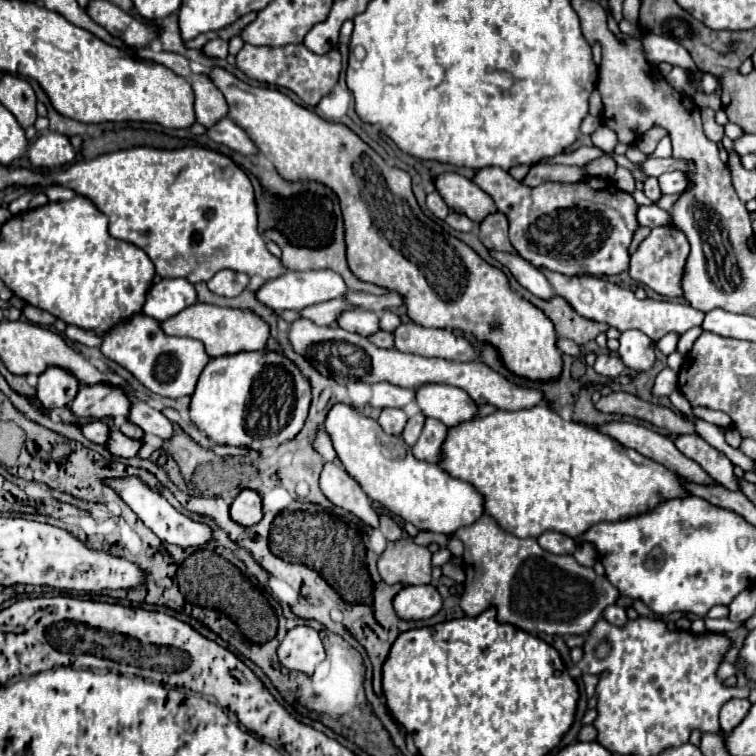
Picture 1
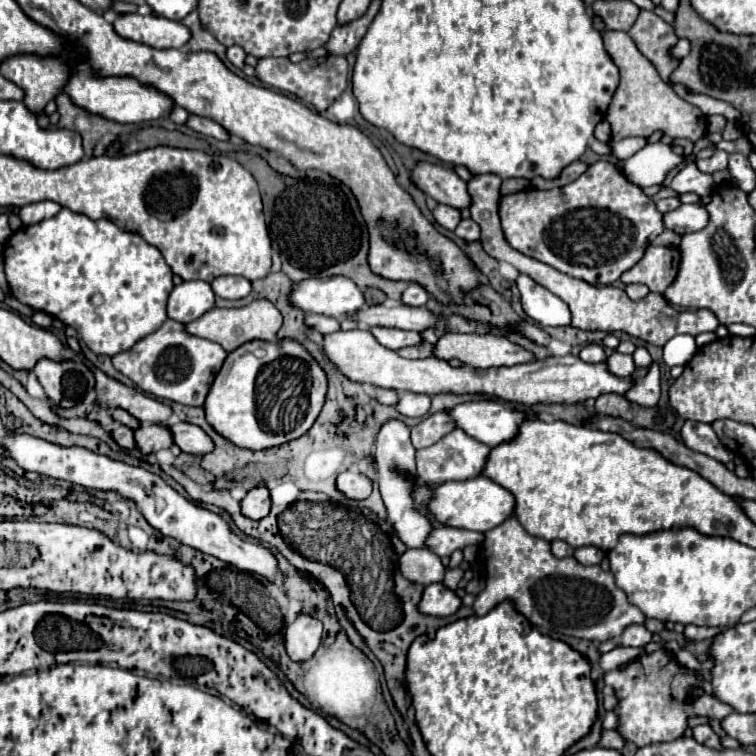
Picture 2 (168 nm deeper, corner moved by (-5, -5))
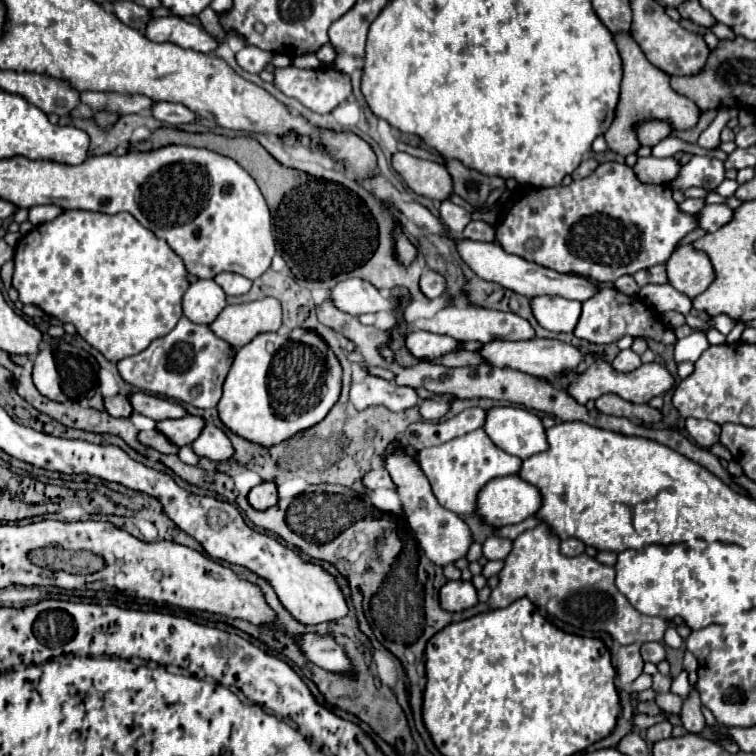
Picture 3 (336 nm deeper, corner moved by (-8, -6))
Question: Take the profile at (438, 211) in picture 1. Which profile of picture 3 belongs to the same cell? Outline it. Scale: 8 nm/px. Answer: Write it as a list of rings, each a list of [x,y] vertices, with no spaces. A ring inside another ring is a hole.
[[[442,201],[442,205],[440,205],[440,219],[444,221],[444,225],[450,229],[450,231],[454,231],[454,233],[462,233],[464,231],[464,227],[470,223],[470,213],[464,209],[464,207],[460,207],[460,205],[456,205],[456,203],[452,203],[452,201]]]

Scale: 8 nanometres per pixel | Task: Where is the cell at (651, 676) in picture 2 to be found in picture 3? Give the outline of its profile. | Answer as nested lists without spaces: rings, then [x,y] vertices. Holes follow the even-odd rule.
[[[672,723],[652,725],[650,731],[646,731],[646,741],[648,743],[656,743],[656,741],[662,741],[662,739],[668,739],[670,737],[670,731],[672,731]]]

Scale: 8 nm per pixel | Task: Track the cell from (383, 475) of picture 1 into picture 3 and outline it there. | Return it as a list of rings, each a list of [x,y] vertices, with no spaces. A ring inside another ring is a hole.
[[[518,475],[488,481],[476,497],[476,515],[492,525],[504,527],[532,517],[540,509],[540,491]]]

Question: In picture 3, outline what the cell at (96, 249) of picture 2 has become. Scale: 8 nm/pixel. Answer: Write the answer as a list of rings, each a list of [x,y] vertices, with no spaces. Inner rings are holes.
[[[62,211],[56,219],[42,223],[38,227],[34,227],[30,233],[26,233],[18,245],[16,245],[16,253],[14,253],[14,281],[12,287],[18,291],[20,301],[24,305],[32,303],[38,305],[40,309],[44,309],[48,315],[60,319],[62,323],[72,323],[78,331],[78,335],[90,343],[94,349],[98,349],[108,361],[118,363],[124,357],[136,355],[140,351],[144,351],[152,341],[164,337],[166,333],[170,333],[174,329],[174,325],[180,321],[182,317],[182,295],[188,289],[188,281],[186,281],[186,269],[182,259],[168,247],[168,243],[164,239],[158,239],[152,231],[148,231],[146,227],[142,227],[130,213],[116,213],[116,215],[104,215],[104,213],[92,213],[92,211]]]

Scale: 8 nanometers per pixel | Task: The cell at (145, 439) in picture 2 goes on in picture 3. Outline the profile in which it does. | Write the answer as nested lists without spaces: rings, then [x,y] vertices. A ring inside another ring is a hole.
[[[186,415],[182,419],[166,419],[166,421],[156,423],[156,429],[170,443],[176,443],[178,447],[190,445],[200,435],[202,427],[204,427],[204,419],[194,417],[194,415]]]

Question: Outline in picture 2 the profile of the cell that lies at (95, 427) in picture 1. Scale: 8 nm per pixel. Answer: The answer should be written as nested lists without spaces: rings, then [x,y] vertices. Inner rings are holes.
[[[119,426],[117,430],[113,430],[113,438],[117,440],[117,444],[121,448],[135,448],[135,436],[133,436],[133,430],[129,426]]]

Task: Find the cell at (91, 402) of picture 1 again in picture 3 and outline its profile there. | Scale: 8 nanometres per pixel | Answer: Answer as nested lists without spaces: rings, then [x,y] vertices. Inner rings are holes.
[[[132,393],[130,395],[130,403],[134,407],[136,413],[150,417],[154,421],[162,421],[162,419],[178,419],[184,417],[186,411],[182,409],[180,403],[174,401],[166,401],[154,395],[146,395],[146,393]]]

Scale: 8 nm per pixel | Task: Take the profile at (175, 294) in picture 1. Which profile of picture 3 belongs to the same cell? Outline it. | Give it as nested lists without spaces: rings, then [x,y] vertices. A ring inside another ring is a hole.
[[[208,279],[194,281],[182,297],[182,313],[192,323],[212,323],[226,307],[226,295],[220,285]]]

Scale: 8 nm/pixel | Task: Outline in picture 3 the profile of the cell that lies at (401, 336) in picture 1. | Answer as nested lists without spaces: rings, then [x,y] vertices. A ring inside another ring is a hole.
[[[496,339],[496,343],[486,343],[478,349],[478,355],[482,357],[484,363],[490,363],[494,367],[510,367],[516,371],[524,371],[528,375],[534,377],[542,377],[542,379],[558,379],[562,377],[566,371],[576,369],[576,365],[584,359],[584,355],[562,341],[556,339],[530,339],[530,341],[504,341],[504,339]]]

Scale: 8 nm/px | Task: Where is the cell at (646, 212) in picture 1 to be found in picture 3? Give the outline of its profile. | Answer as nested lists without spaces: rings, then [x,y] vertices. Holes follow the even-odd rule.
[[[724,203],[722,205],[704,205],[704,211],[696,213],[696,221],[698,221],[700,229],[710,233],[710,231],[720,229],[724,223],[728,223],[732,219],[732,213],[734,211],[730,207],[726,207]]]

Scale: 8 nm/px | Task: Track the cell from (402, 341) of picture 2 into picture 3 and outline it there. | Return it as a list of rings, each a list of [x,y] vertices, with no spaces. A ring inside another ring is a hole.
[[[428,331],[406,333],[406,347],[418,359],[436,359],[442,353],[454,351],[456,345],[458,345],[458,341],[448,335],[436,335],[436,333],[428,333]]]

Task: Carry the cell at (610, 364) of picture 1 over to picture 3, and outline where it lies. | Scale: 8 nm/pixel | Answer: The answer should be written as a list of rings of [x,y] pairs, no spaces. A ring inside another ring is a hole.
[[[624,349],[616,355],[616,359],[612,361],[612,367],[616,371],[634,371],[638,369],[642,363],[640,363],[640,355],[636,355],[632,349]]]

